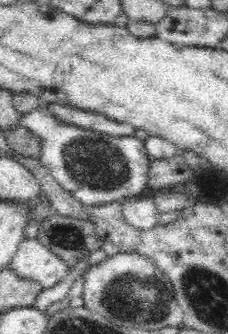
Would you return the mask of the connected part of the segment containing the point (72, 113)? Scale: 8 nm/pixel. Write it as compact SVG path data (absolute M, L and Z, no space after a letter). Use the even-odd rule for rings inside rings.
M41 102L39 105L50 108L50 112L54 112L60 120L64 120L80 128L92 129L116 137L133 136L135 132L135 127L132 127L128 122L120 123L98 112L80 109L68 104L42 104Z

